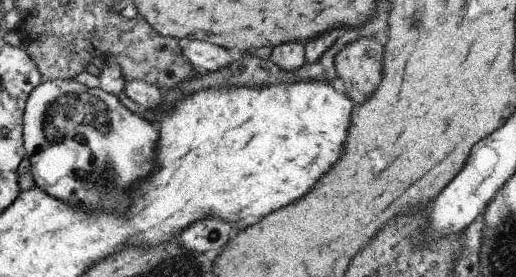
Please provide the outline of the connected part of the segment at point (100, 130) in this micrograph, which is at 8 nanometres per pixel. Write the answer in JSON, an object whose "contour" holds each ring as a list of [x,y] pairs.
{"contour":[[[72,78],[44,81],[34,87],[21,116],[21,141],[35,187],[70,206],[127,212],[131,204],[127,190],[151,173],[157,139],[154,127],[129,110],[116,96],[97,87],[89,89]]]}

